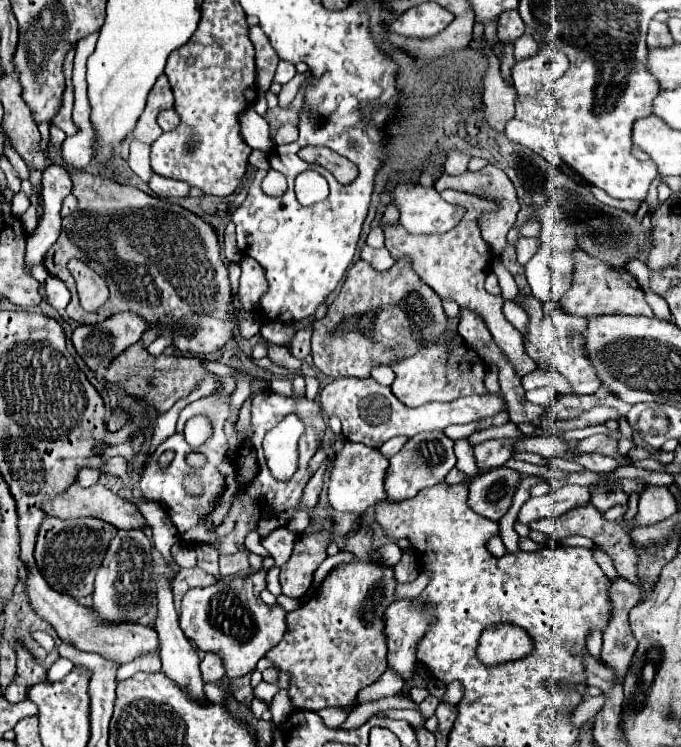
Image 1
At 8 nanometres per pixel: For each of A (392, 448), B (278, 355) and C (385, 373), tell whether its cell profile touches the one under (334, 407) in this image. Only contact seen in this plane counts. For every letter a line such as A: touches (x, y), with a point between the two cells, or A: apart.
A: touches (393, 437)
B: apart
C: touches (378, 382)

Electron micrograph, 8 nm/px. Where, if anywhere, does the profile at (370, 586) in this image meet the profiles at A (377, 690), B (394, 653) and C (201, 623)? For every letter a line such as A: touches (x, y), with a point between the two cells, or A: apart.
A: touches (379, 678)
B: touches (385, 633)
C: touches (282, 635)

